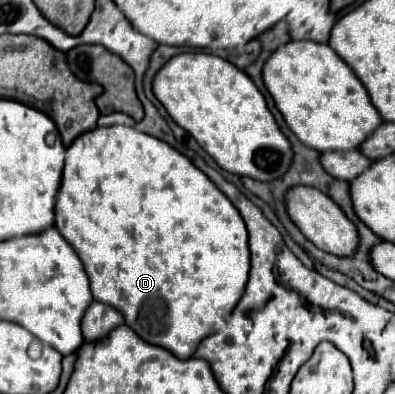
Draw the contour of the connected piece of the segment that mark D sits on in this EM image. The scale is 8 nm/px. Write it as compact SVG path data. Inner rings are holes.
M97 127L79 135L67 149L63 169L55 227L83 261L95 301L119 309L125 323L147 343L165 347L179 359L189 359L199 341L229 319L245 291L251 253L243 217L185 155L131 127Z

